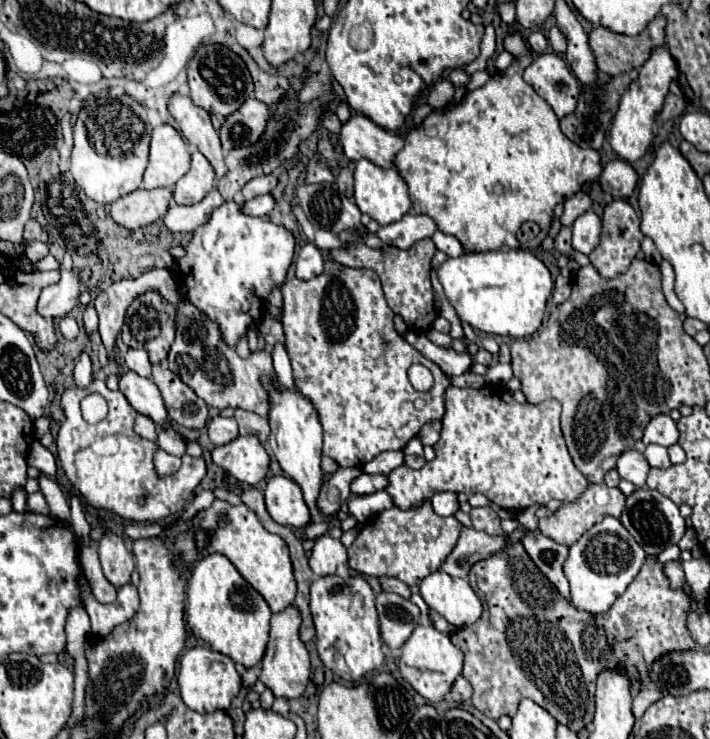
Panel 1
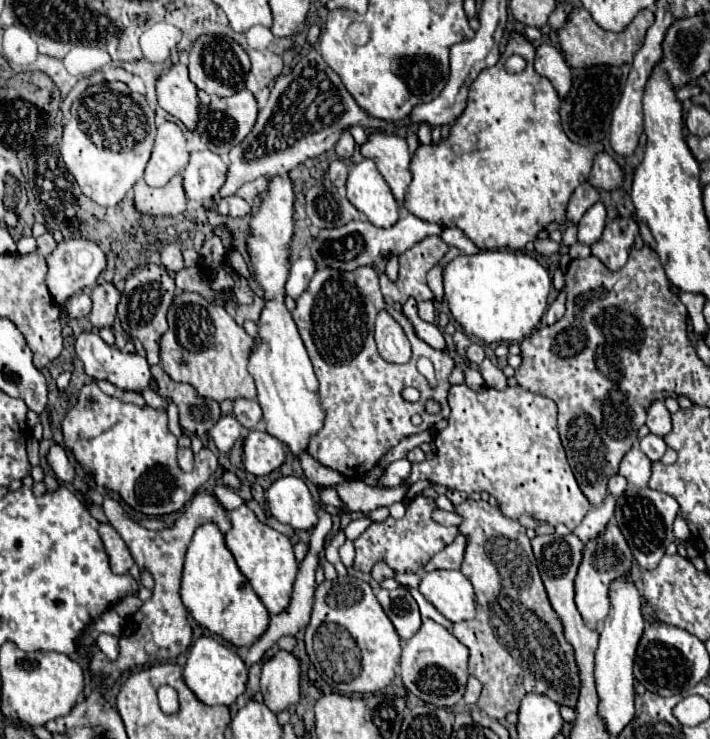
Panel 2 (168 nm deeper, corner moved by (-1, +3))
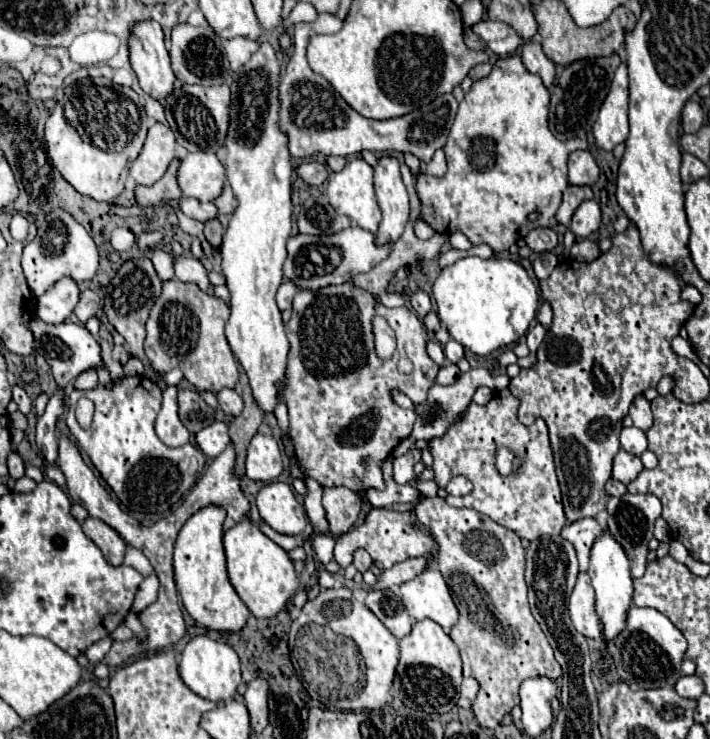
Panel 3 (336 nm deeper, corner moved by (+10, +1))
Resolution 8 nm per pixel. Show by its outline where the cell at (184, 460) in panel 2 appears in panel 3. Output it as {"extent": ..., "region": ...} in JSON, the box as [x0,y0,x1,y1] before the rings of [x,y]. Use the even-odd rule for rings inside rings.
{"extent":[156,386,190,446],"region":[[[168,386],[164,390],[162,410],[156,418],[156,434],[166,446],[182,446],[190,440],[188,428],[178,418],[178,386]]]}

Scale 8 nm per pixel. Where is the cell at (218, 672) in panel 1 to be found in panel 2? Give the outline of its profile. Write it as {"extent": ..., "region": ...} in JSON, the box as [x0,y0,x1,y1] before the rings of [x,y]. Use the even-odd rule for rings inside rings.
{"extent":[183,636,247,706],"region":[[[201,636],[197,642],[191,644],[187,664],[183,668],[183,680],[189,686],[189,690],[207,706],[223,704],[231,706],[239,694],[243,694],[247,684],[247,666],[237,656],[237,652],[231,646],[221,644],[219,640],[211,636]]]}

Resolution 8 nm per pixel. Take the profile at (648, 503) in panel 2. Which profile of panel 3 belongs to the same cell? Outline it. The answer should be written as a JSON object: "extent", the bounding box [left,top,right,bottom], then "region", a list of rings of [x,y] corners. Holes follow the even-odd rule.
{"extent":[608,492,662,578],"region":[[[626,492],[620,498],[608,500],[608,530],[610,534],[628,550],[632,562],[632,578],[640,578],[646,570],[646,554],[648,542],[652,540],[654,522],[662,512],[662,504],[654,494],[630,494]]]}

